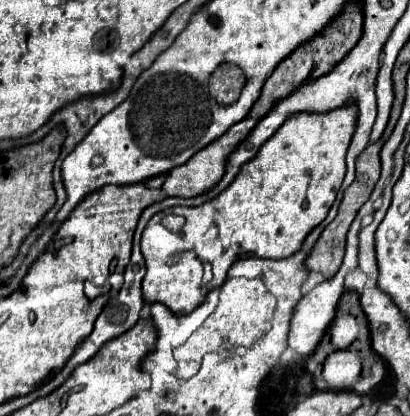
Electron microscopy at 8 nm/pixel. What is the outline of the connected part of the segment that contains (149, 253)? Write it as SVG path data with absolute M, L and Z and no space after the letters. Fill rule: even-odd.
M346 103L340 109L332 109L326 113L308 113L300 111L294 115L288 115L288 119L276 129L276 133L258 149L254 159L244 163L234 177L234 181L212 201L206 201L198 207L172 207L168 213L184 215L186 227L184 235L180 237L160 225L160 219L166 215L166 211L156 213L142 235L142 255L146 259L146 275L142 281L142 293L146 303L160 301L164 303L172 313L184 315L190 313L194 307L198 307L204 301L204 295L216 287L220 287L226 281L228 267L240 259L242 255L254 255L254 257L266 257L266 259L284 259L300 249L300 243L304 241L304 235L312 231L332 207L336 193L342 185L344 173L346 173L346 151L352 141L352 133L356 131L358 121L358 109L356 103ZM204 261L212 265L212 281L208 285L202 285L202 269Z

